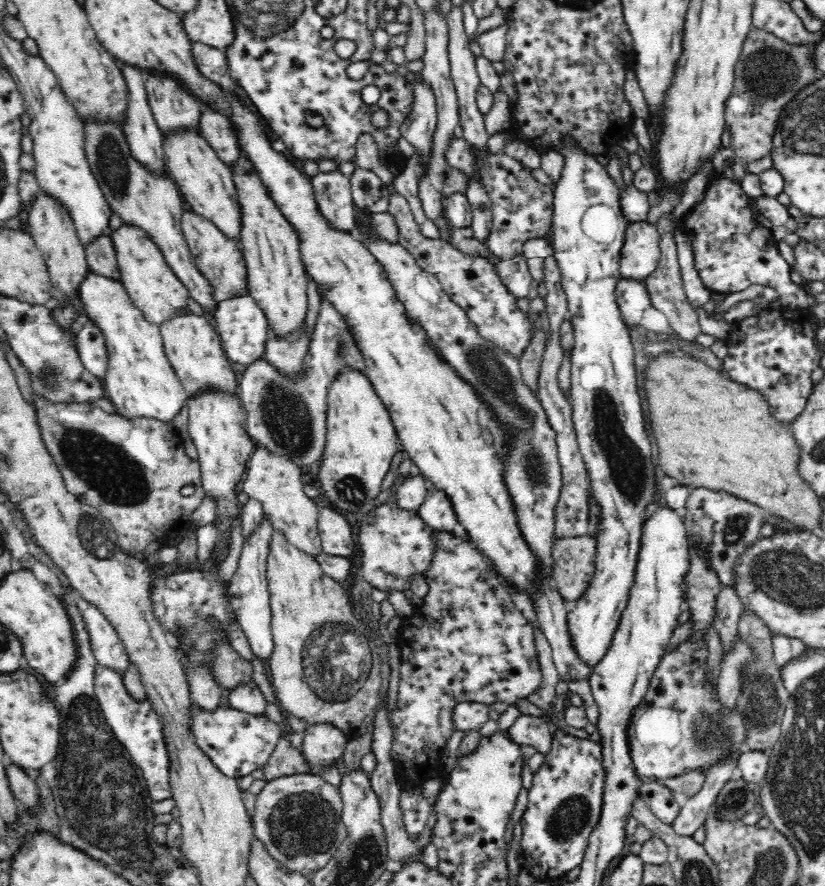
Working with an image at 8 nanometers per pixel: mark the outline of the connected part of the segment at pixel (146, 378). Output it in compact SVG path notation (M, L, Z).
M92 272L82 286L81 301L85 307L86 315L95 315L95 318L99 319L99 326L102 326L103 333L106 334L110 356L108 372L102 383L104 396L112 402L115 412L124 417L126 421L148 419L160 421L160 424L172 427L172 420L187 405L189 394L175 367L165 355L159 325L148 319L138 307L133 305L122 284L102 278L102 276Z

